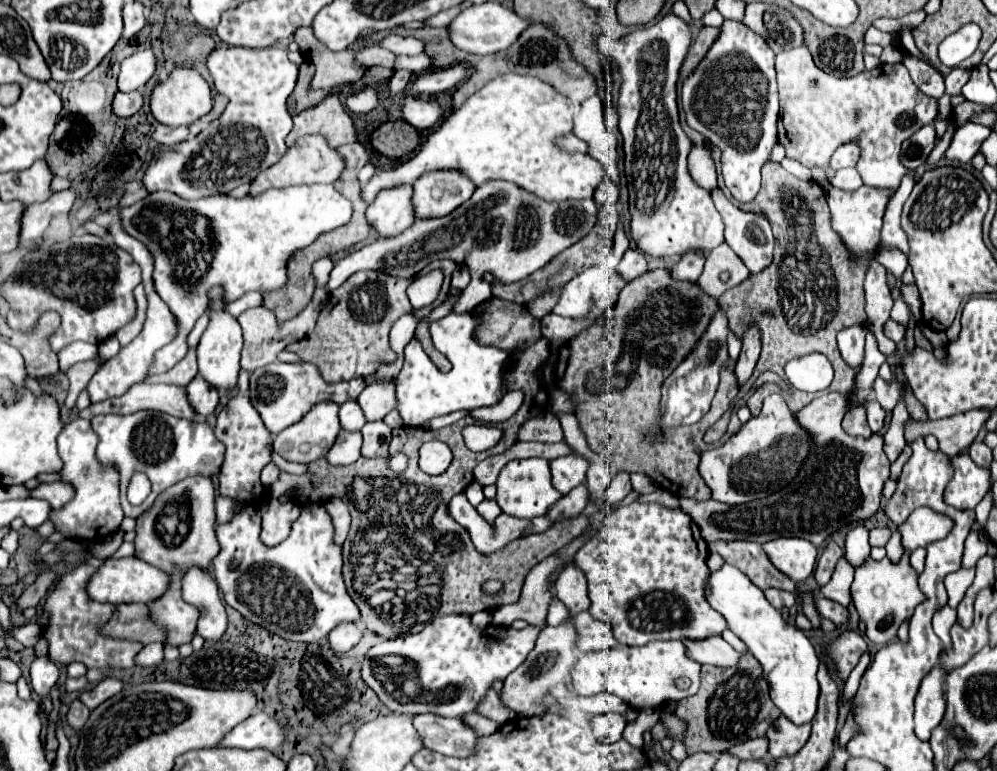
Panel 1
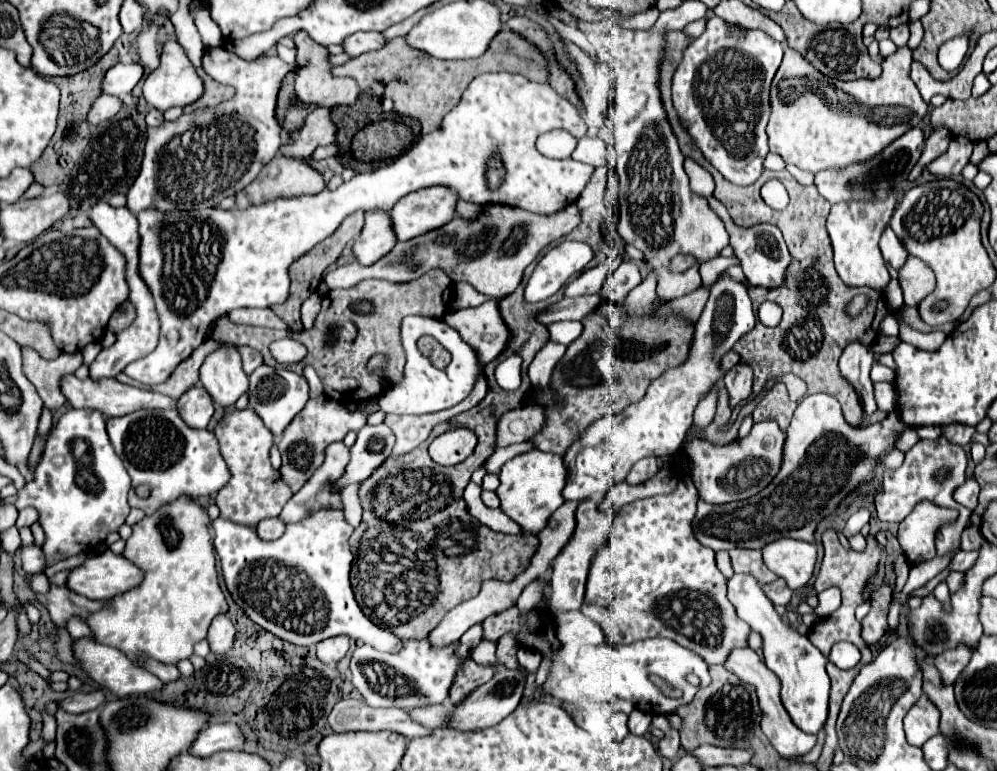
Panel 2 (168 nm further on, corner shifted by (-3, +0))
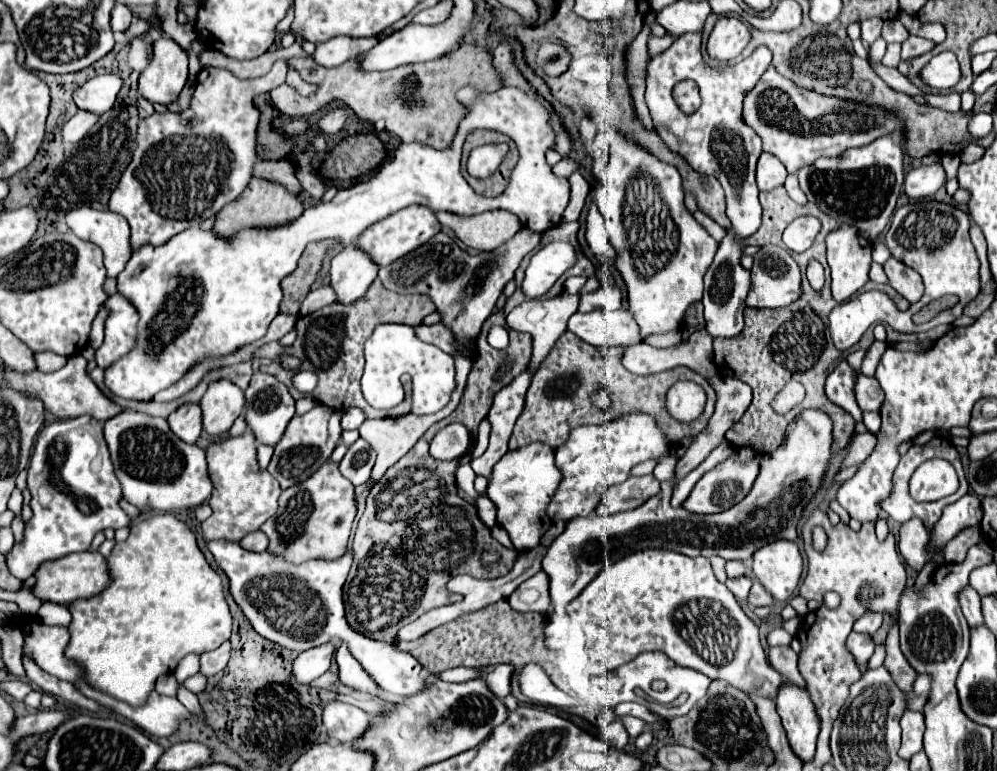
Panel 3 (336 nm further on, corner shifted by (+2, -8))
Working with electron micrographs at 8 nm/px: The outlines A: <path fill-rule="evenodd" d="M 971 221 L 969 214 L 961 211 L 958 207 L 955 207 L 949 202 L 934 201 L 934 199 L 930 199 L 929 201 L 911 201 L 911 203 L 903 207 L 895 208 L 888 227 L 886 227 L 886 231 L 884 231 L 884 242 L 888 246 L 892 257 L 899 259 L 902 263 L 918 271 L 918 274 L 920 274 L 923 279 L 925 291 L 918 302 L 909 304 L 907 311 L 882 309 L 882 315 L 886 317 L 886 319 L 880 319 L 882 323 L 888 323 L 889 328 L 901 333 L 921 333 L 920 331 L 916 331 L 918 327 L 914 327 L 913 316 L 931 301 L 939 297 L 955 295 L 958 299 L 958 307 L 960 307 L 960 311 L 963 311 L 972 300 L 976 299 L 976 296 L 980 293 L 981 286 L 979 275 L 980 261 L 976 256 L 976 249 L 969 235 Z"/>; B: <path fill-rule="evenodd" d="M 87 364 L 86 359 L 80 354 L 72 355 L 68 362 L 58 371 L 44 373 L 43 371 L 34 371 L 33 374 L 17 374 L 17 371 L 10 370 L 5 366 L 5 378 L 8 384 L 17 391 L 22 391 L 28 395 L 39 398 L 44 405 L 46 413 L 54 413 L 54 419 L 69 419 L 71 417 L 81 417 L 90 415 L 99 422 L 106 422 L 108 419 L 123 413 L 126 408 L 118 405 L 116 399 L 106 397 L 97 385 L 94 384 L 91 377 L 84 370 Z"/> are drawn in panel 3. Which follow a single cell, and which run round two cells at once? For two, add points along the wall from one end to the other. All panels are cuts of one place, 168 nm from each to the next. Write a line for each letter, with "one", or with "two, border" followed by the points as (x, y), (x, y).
A: one
B: one

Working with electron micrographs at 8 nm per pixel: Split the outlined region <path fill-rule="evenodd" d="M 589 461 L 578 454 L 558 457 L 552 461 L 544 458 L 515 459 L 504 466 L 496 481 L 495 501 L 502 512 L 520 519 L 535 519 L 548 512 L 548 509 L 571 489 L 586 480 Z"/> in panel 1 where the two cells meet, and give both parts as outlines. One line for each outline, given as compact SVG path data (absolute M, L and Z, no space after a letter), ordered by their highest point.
M578 454L558 457L549 462L551 483L562 495L566 495L586 480L589 461Z
M544 458L515 459L507 463L500 472L495 487L497 487L495 501L502 512L520 519L531 520L544 515L562 497L562 493L551 483L550 464Z

